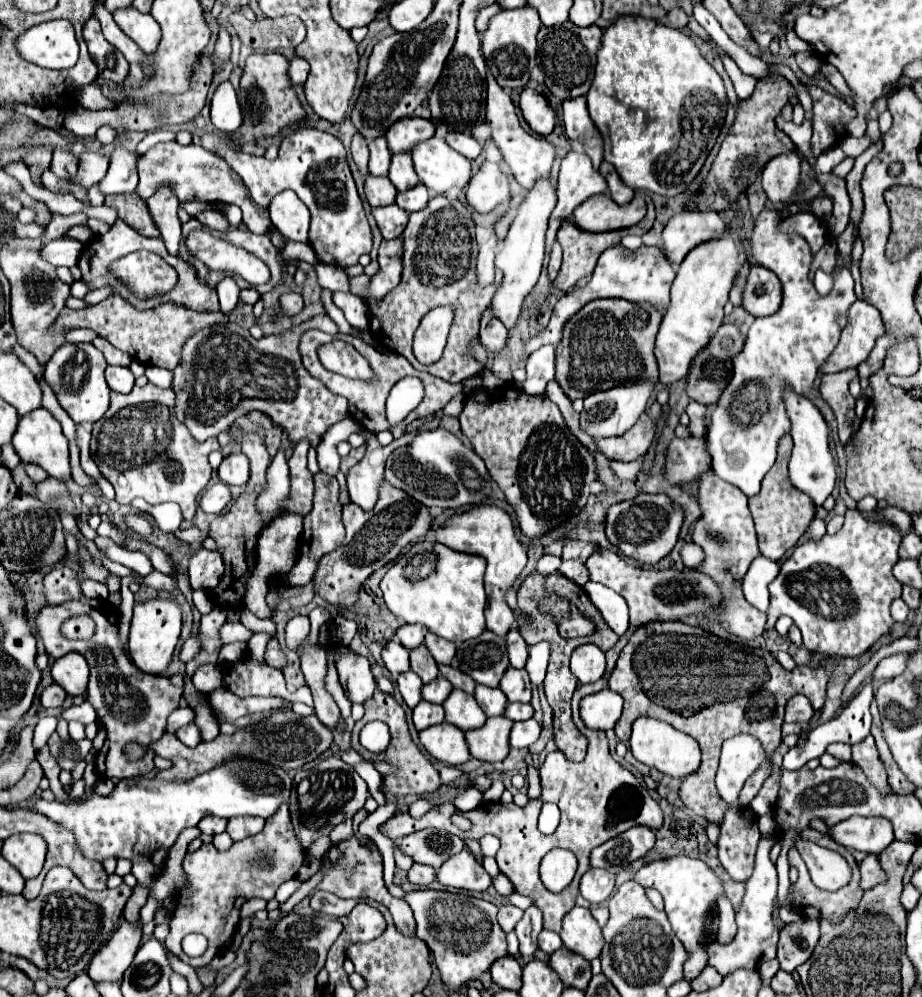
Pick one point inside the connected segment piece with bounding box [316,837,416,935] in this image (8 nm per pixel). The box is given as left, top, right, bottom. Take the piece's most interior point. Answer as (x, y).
(351, 871)

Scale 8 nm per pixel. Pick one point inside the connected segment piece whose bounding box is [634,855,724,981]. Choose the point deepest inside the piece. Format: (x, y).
(689, 888)

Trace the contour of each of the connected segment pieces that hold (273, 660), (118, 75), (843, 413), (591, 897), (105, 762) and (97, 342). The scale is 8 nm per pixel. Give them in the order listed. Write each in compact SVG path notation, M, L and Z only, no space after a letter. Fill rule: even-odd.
M270 639L266 645L266 663L276 669L286 667L286 655L280 651L280 643L276 639Z
M94 15L84 23L82 33L84 33L84 41L88 45L88 53L98 67L98 77L112 79L114 83L124 83L124 79L128 77L128 69L130 69L128 61L114 45L110 45L104 39L100 23L96 21Z
M842 369L840 373L830 373L822 377L820 395L830 405L838 421L838 437L846 443L852 437L852 419L855 417L856 399L848 391L848 383L858 375L856 369Z
M588 869L580 879L580 895L590 903L604 903L614 889L614 877L604 869Z
M82 597L80 601L50 605L40 611L40 615L36 617L36 623L38 623L42 641L44 641L50 657L58 659L70 651L76 651L88 659L90 687L86 693L86 701L92 703L92 707L98 715L98 721L102 721L108 729L106 743L104 743L102 751L96 755L96 763L94 763L96 771L108 779L128 779L128 777L142 777L142 775L152 773L156 753L152 753L152 749L148 749L148 753L140 761L130 763L124 757L124 745L130 741L136 741L142 745L150 745L152 741L158 741L166 733L168 715L172 711L176 711L180 705L182 689L174 687L168 677L142 673L140 669L136 669L130 663L130 659L124 653L124 647L120 645L118 611L114 613L114 605L110 605L108 601L106 603L104 601L88 601ZM76 615L88 615L94 619L96 629L94 629L92 641L72 641L60 633L62 623Z
M96 337L96 339L92 341L92 345L94 345L94 347L98 347L98 349L104 353L104 357L106 357L108 365L122 365L122 367L128 367L128 355L126 355L126 353L122 353L120 349L112 347L106 339Z

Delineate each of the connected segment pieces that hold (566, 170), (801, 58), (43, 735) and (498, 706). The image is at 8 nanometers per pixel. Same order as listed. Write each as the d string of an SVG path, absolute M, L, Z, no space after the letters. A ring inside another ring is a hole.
M570 151L560 165L560 177L558 177L558 203L550 215L550 225L546 233L546 245L552 247L556 233L570 217L570 213L588 197L608 193L608 185L604 177L592 169L592 163L588 161L586 153Z
M796 53L796 63L808 77L814 77L820 71L820 59L810 57L808 53Z
M42 717L36 725L36 731L34 731L34 749L40 751L46 741L50 739L50 735L56 731L56 717Z
M476 685L476 693L474 693L478 705L482 707L482 711L488 715L488 717L496 717L496 715L502 715L506 705L508 705L508 699L506 695L502 693L502 689L492 689L492 687L486 687L486 685Z

